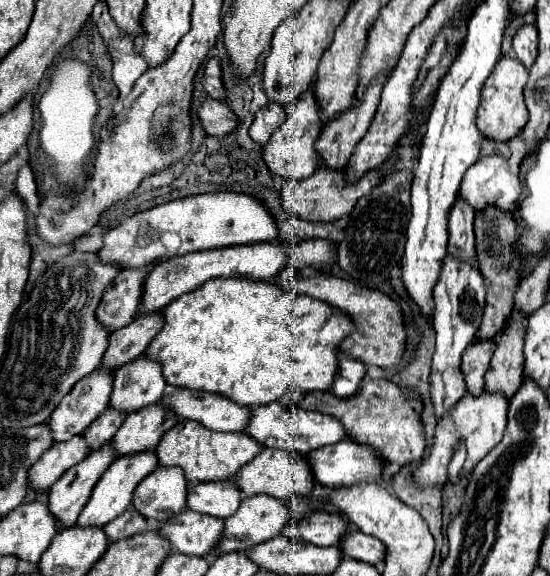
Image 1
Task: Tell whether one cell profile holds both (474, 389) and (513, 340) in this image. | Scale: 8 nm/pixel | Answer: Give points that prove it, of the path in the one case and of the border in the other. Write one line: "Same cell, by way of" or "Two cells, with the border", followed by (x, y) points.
Two cells, with the border (484, 391), (484, 377), (487, 373), (487, 370), (489, 369), (490, 361), (493, 357), (493, 352), (496, 348), (496, 340)

